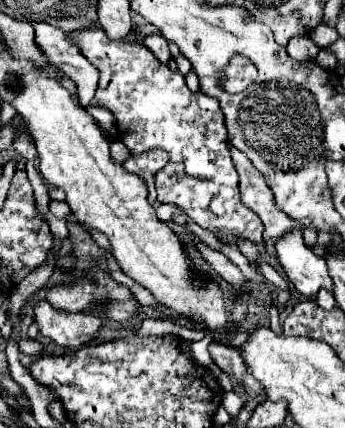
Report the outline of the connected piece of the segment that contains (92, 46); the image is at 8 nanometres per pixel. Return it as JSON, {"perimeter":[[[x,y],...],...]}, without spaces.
{"perimeter":[[[101,27],[83,29],[83,31],[71,31],[65,33],[67,41],[71,45],[77,45],[79,51],[89,59],[91,65],[99,71],[99,85],[95,91],[95,97],[91,99],[91,105],[105,107],[115,117],[115,127],[121,135],[121,141],[127,145],[131,155],[141,155],[147,149],[161,147],[167,149],[171,155],[169,163],[155,175],[155,189],[157,199],[161,203],[173,203],[185,211],[185,215],[197,223],[203,229],[209,229],[223,245],[235,245],[239,239],[253,241],[259,245],[263,223],[259,221],[259,215],[255,215],[251,209],[247,209],[241,203],[239,195],[239,177],[235,173],[231,155],[229,155],[229,143],[227,143],[227,129],[223,121],[223,113],[219,107],[219,101],[213,97],[207,97],[205,93],[189,91],[185,85],[185,77],[179,71],[171,71],[167,65],[155,61],[155,55],[137,41],[109,41]]]}

